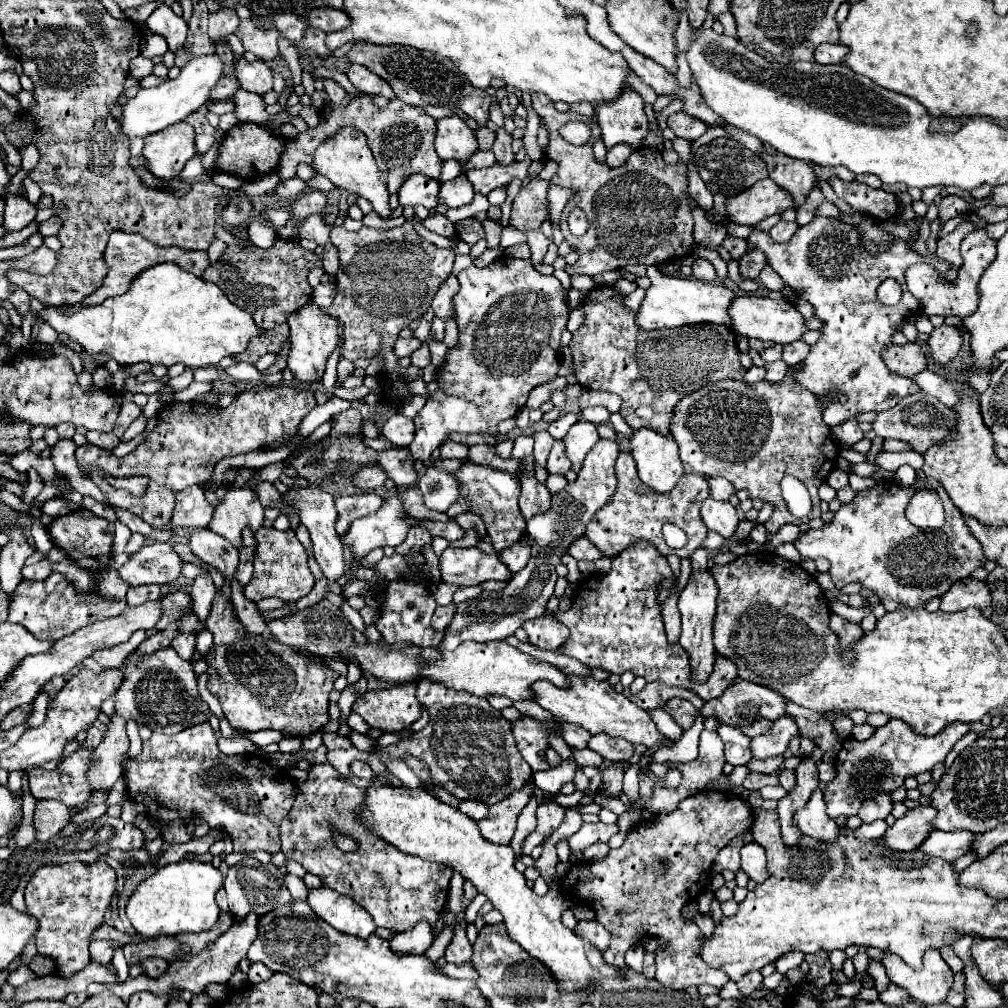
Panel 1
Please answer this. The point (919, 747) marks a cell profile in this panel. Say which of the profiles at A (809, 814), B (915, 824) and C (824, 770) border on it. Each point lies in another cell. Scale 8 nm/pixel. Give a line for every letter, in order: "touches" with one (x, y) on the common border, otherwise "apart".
A: touches (825, 810)
B: apart
C: touches (835, 774)

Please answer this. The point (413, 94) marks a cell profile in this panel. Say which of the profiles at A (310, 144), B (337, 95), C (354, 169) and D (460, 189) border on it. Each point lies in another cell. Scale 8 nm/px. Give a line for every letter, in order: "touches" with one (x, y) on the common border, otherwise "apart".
A: touches (409, 103)
B: apart
C: apart
D: apart

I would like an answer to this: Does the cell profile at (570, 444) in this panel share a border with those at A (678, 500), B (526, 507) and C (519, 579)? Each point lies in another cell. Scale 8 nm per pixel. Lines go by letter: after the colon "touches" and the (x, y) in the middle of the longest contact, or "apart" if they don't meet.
A: apart
B: apart
C: touches (589, 450)

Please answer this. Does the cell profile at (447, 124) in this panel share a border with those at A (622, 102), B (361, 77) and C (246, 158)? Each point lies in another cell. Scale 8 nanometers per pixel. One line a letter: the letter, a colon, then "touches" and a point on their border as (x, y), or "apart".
A: apart
B: apart
C: apart

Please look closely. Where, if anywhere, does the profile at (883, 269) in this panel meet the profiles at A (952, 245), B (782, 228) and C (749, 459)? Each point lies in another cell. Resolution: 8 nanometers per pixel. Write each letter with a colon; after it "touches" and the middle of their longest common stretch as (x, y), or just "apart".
A: touches (945, 260)
B: touches (782, 242)
C: touches (801, 385)

